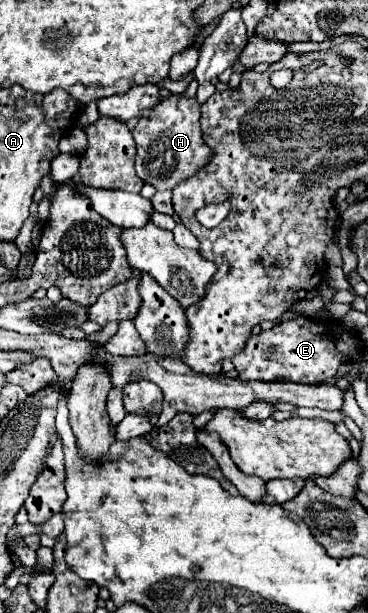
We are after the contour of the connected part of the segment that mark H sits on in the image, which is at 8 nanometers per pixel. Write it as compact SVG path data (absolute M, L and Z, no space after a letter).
M171 94L153 108L151 116L141 118L141 124L137 122L133 130L133 138L137 142L135 170L143 182L153 184L157 190L171 190L175 184L193 176L211 158L211 150L201 138L199 116L201 112L195 98Z

